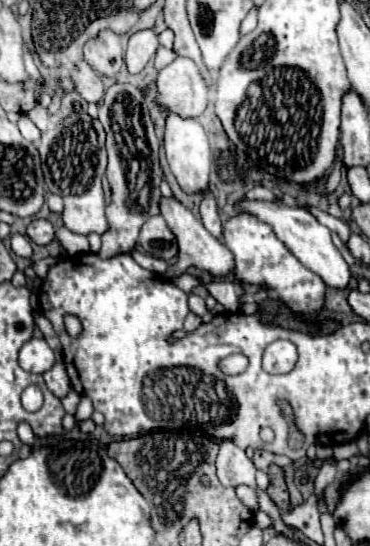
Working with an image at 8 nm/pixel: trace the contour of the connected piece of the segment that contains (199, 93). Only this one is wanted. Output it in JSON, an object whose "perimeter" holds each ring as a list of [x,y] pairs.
{"perimeter":[[[178,57],[158,73],[156,103],[164,113],[198,117],[208,107],[208,85],[192,59]]]}

